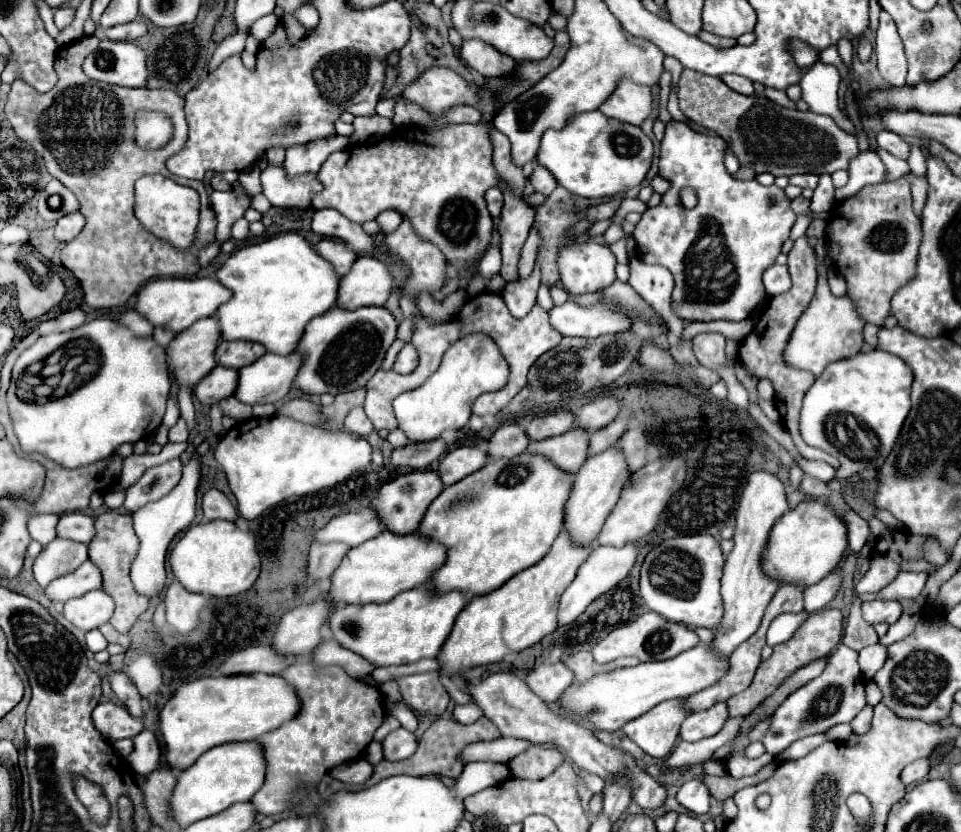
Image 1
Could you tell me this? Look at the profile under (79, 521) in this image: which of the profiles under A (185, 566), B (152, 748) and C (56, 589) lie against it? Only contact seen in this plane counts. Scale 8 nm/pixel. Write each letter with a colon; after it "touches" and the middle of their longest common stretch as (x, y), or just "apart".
A: apart
B: apart
C: apart

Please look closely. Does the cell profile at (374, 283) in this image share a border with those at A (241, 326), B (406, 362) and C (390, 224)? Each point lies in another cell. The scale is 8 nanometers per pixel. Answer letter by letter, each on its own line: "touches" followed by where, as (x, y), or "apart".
A: touches (336, 293)
B: apart
C: apart

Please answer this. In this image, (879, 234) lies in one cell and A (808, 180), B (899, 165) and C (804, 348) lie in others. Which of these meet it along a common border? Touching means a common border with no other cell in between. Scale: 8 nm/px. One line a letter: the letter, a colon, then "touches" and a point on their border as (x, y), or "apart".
A: apart
B: touches (895, 179)
C: touches (855, 308)

